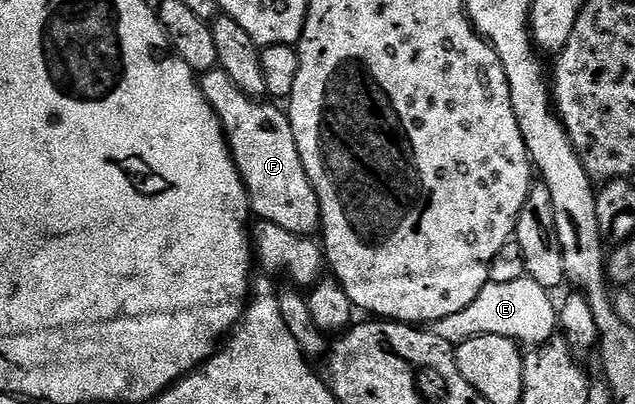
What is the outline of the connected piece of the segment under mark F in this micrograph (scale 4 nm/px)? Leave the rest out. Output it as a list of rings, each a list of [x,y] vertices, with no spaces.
[[[208,70],[202,75],[201,85],[205,100],[217,112],[231,150],[231,159],[247,189],[251,212],[287,232],[311,236],[320,229],[317,192],[301,164],[297,140],[293,136],[291,120],[282,109],[267,100],[256,100],[237,88],[224,70]]]

